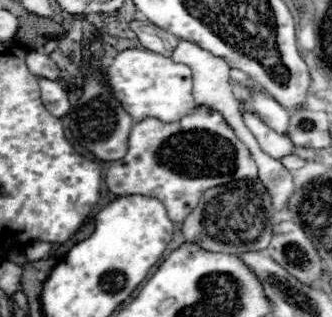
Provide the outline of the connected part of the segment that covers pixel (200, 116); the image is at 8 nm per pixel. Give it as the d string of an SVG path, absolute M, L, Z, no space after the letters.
M199 106L195 112L191 112L189 116L173 124L165 124L153 118L133 124L129 134L127 154L121 160L111 162L105 174L107 188L115 196L129 196L129 194L153 196L165 204L169 218L175 224L181 224L189 216L189 212L193 212L193 208L199 204L199 198L203 196L205 190L221 184L231 184L235 180L257 180L257 178L259 178L257 166L253 162L249 148L237 138L235 130L227 124L223 114L211 106Z

